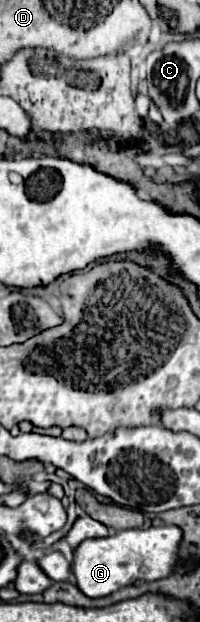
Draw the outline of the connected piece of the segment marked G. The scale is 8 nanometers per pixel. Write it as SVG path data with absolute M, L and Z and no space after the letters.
M150 526L146 530L144 528L120 530L106 538L84 540L74 550L72 572L76 576L76 584L86 596L100 598L120 590L122 586L130 586L144 576L146 582L168 578L180 560L178 558L180 542L182 542L182 528L178 526Z

